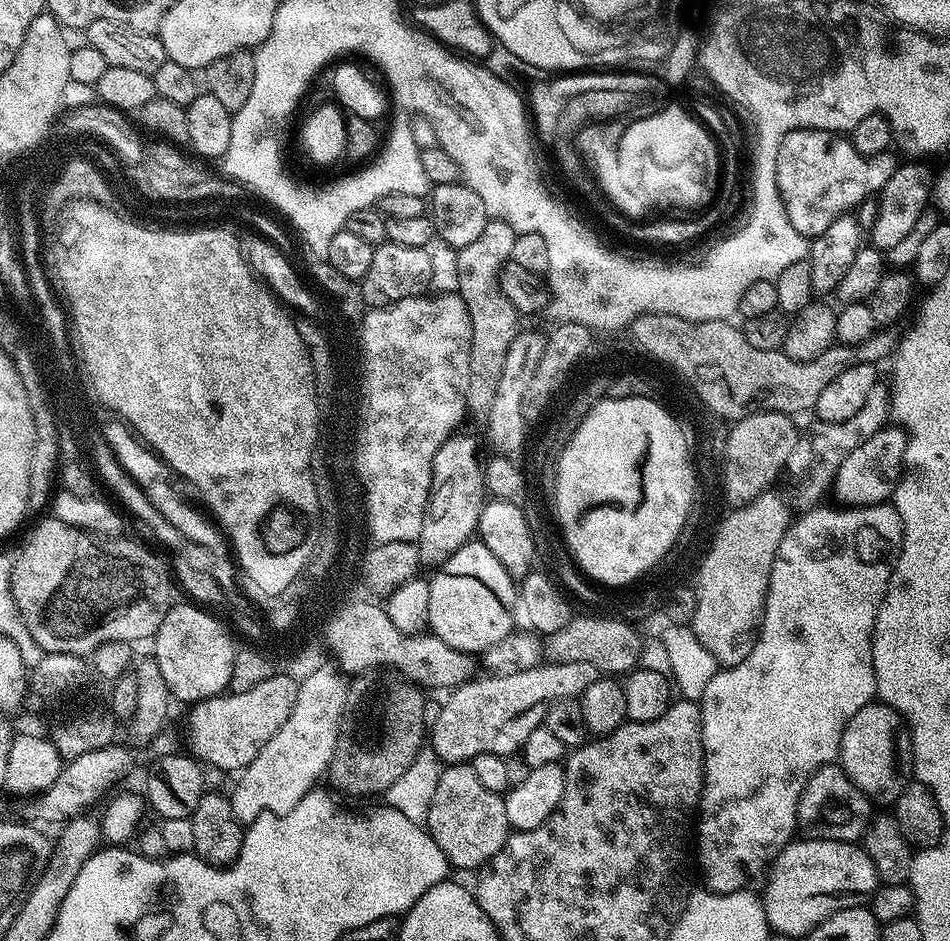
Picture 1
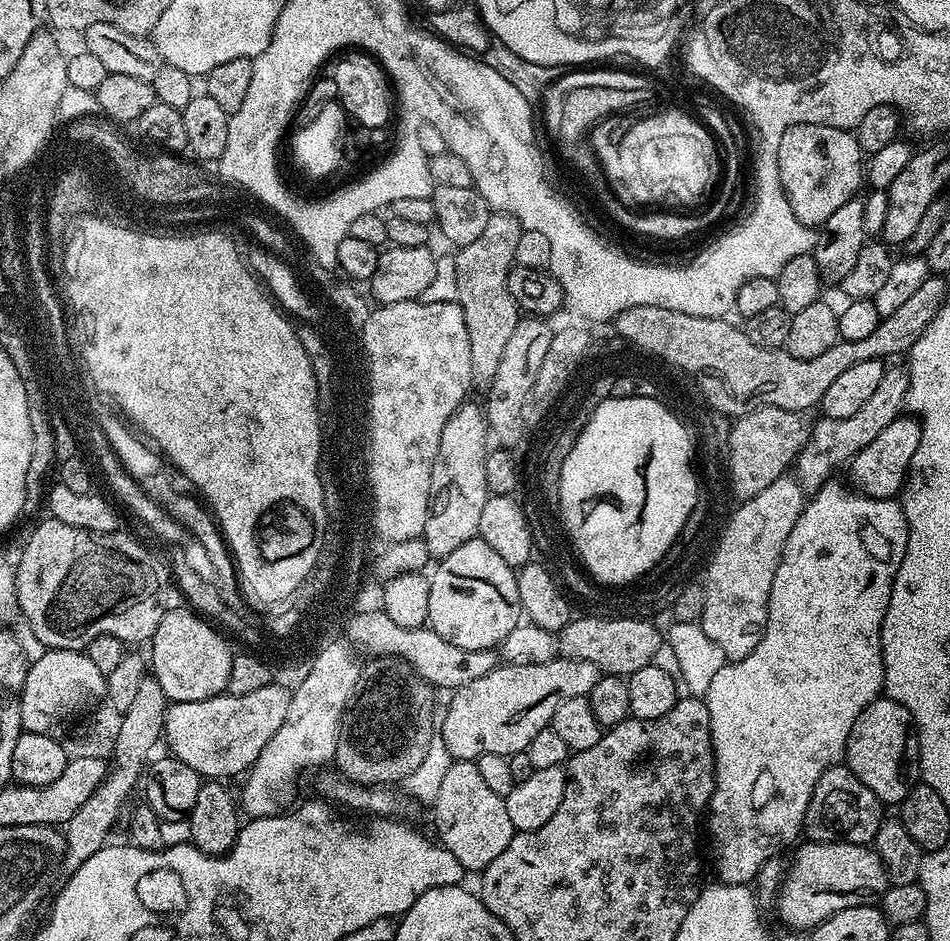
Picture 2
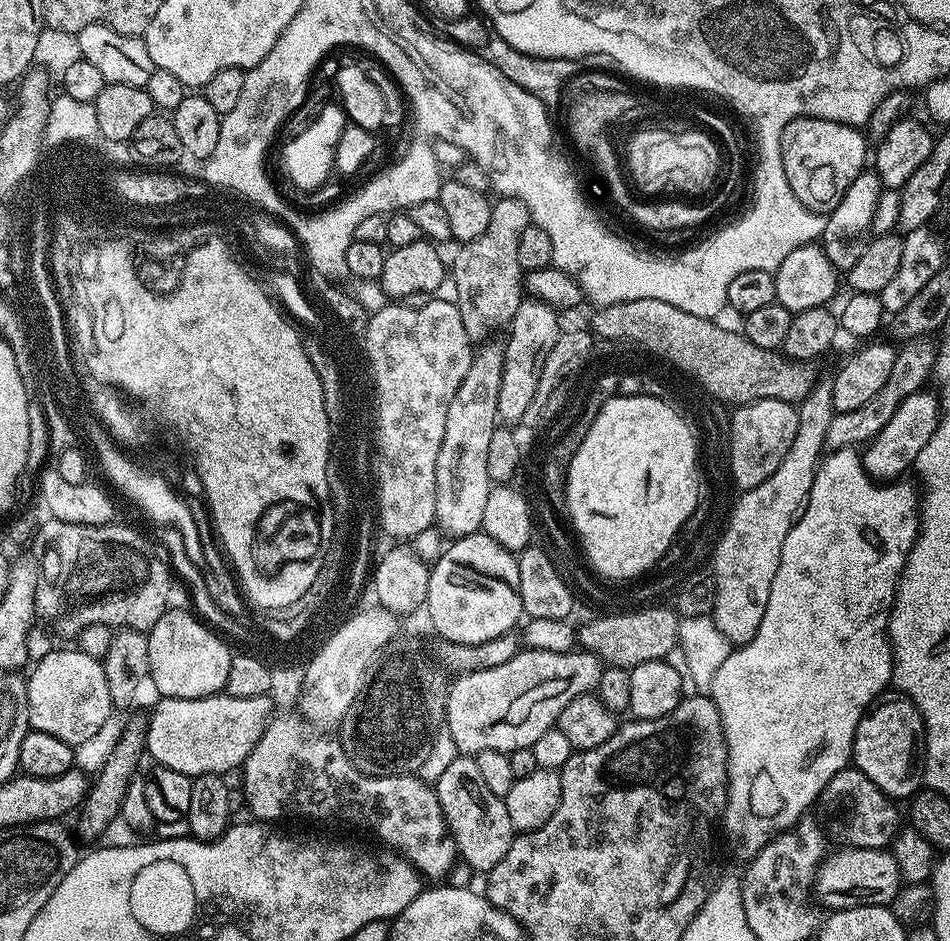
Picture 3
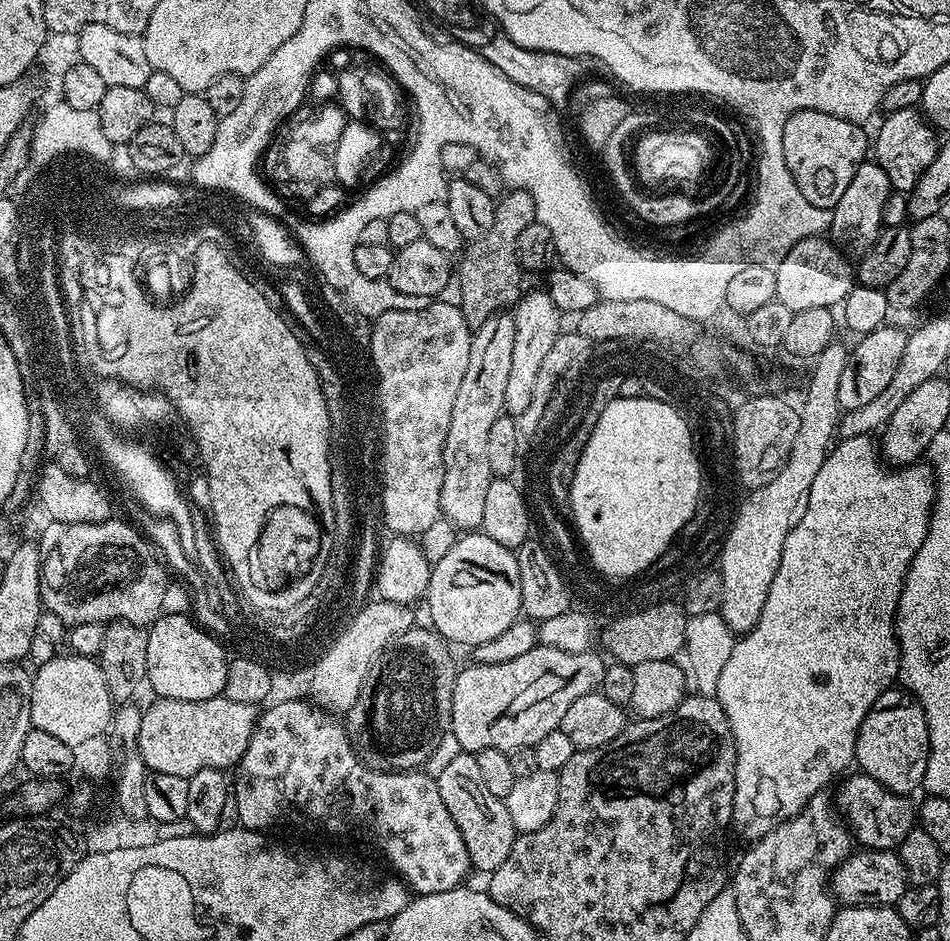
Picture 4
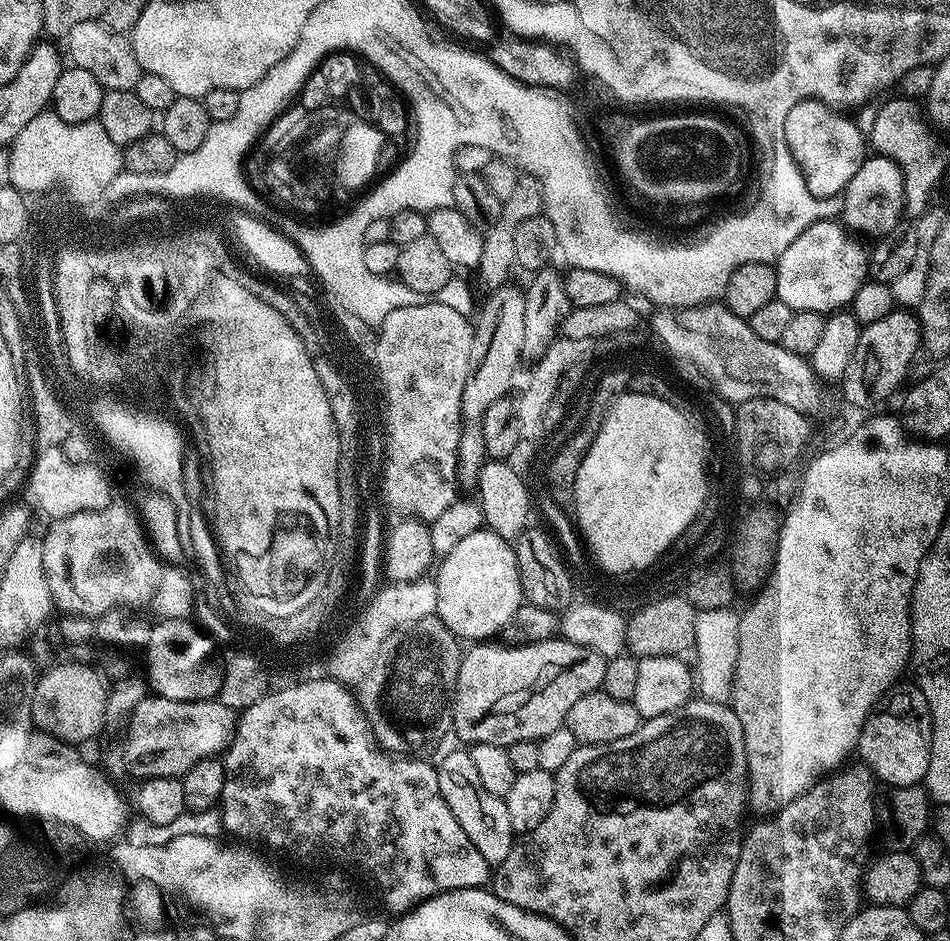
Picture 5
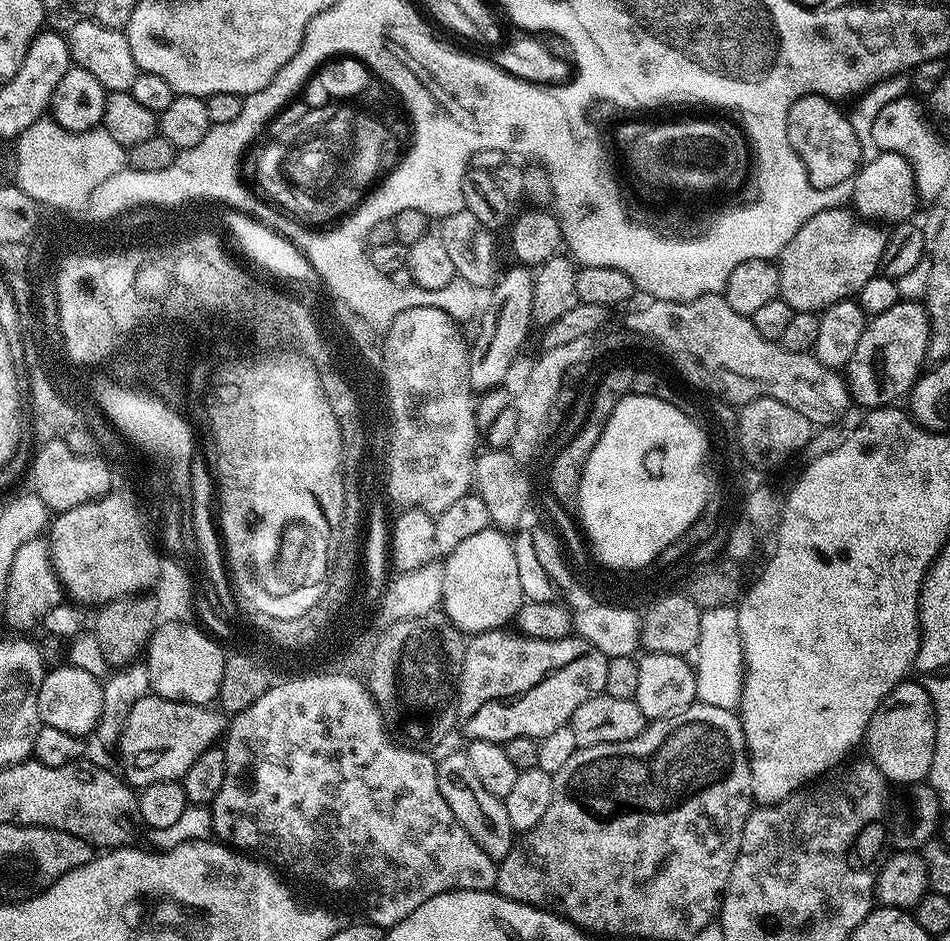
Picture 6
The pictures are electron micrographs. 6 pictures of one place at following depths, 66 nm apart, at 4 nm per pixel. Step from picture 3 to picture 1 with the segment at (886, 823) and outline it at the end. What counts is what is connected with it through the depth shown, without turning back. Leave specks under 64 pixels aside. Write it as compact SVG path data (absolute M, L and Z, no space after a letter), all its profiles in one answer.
M833 762L822 766L806 782L798 798L796 827L809 840L837 840L851 844L863 837L873 815L873 801L850 782L839 763Z

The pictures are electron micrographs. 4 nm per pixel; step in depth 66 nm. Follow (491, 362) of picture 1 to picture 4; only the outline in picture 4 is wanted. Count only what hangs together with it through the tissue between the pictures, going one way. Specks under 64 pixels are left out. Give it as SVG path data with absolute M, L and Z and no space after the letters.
M511 189L507 191L496 203L494 223L482 238L471 241L467 248L461 253L456 266L456 279L461 285L462 302L459 306L463 318L469 328L475 330L479 328L488 318L494 314L501 313L510 307L513 307L522 295L520 288L520 276L522 269L520 260L517 258L518 235L526 230L526 226L535 223L536 207L534 200L530 197L528 191L520 189Z

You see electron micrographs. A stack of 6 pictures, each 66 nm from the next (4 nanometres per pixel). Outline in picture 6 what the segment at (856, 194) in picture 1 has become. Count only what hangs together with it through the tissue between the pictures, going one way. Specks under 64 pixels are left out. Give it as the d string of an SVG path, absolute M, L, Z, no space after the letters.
M803 96L794 102L794 106L790 106L789 120L786 123L790 146L818 188L833 188L851 181L858 171L856 151L859 150L861 141L852 129L851 119L845 113L843 116L836 108L839 107L826 96Z

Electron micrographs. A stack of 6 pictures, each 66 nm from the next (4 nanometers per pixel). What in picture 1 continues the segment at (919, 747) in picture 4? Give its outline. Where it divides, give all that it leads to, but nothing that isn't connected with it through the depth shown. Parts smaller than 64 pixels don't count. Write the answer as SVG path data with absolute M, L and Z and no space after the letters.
M873 702L862 706L862 710L858 710L854 718L850 718L842 734L838 763L850 778L850 782L854 782L854 786L858 786L858 790L862 790L862 794L866 794L869 800L877 805L895 805L898 794L909 783L912 772L912 739L908 737L908 725L904 717L899 716L889 704Z

